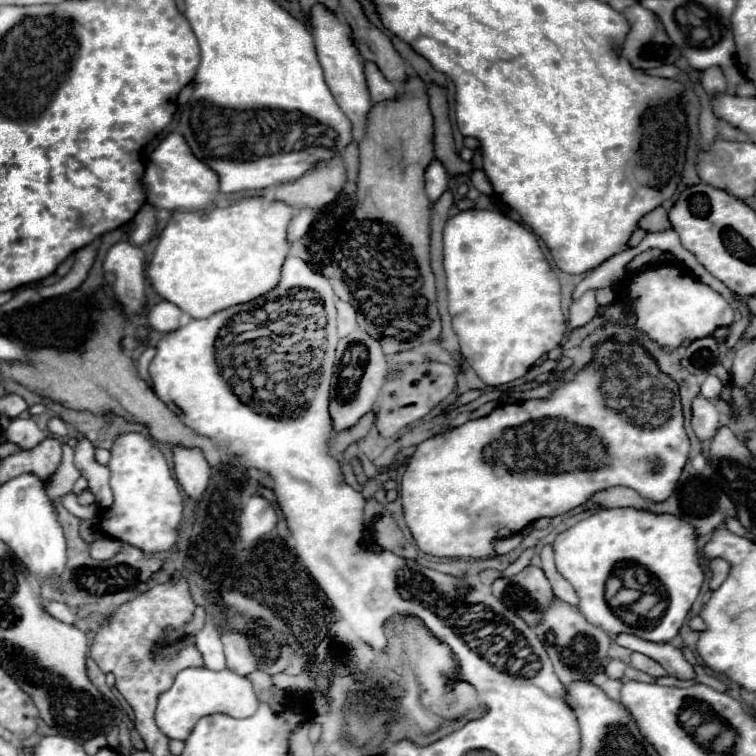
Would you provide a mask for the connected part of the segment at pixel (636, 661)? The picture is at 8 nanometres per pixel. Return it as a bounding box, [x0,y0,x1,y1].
[629,652,667,676]

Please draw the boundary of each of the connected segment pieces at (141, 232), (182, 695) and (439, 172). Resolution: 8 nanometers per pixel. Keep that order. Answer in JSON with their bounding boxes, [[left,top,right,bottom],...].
[[129,204,155,246],[155,666,259,740],[425,160,447,204]]

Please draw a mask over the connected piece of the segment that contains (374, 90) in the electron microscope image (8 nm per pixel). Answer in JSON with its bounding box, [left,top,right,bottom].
[365,62,399,102]

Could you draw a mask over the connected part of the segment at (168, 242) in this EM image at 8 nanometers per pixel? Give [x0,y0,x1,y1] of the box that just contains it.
[147,200,295,318]

